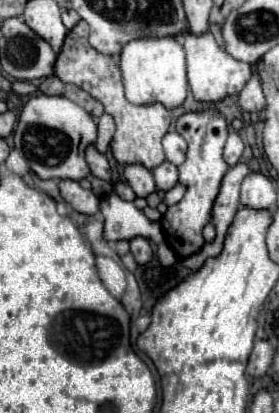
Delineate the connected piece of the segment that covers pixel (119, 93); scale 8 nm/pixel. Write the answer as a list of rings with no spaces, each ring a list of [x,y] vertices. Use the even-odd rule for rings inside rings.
[[[79,20],[75,24],[75,28],[69,30],[65,44],[63,44],[63,48],[57,56],[55,76],[63,82],[69,82],[69,84],[83,88],[87,94],[91,94],[95,100],[99,100],[103,104],[107,114],[113,116],[117,130],[111,138],[111,152],[113,152],[117,162],[121,162],[121,164],[133,164],[135,162],[135,164],[143,164],[145,168],[153,170],[155,166],[159,166],[165,160],[161,140],[167,134],[169,124],[171,124],[169,110],[159,102],[153,102],[153,104],[147,104],[147,106],[131,104],[123,94],[121,72],[119,72],[119,66],[113,60],[113,56],[97,52],[89,44],[87,38],[89,38],[87,22]]]

